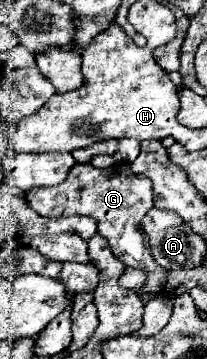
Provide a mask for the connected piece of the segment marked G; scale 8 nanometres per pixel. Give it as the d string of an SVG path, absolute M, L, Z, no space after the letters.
M121 162L105 170L97 170L89 164L75 164L69 176L57 186L37 186L27 192L29 206L47 218L83 214L97 220L99 234L107 238L109 248L117 260L129 268L139 268L147 272L147 280L139 294L161 294L167 284L167 270L161 268L151 254L147 244L147 234L141 228L141 218L153 208L151 180L139 178L131 172L131 166Z

